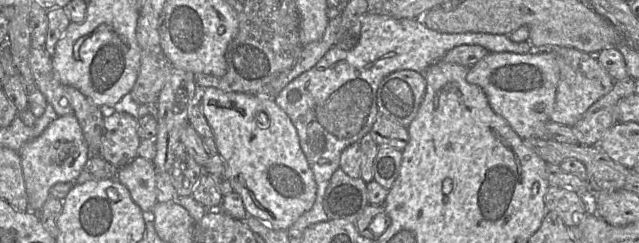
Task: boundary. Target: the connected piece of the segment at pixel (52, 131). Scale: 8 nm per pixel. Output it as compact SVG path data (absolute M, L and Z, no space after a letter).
M66 115L53 120L41 135L24 144L19 155L29 211L39 213L55 184L77 179L90 157L90 152L77 118Z

